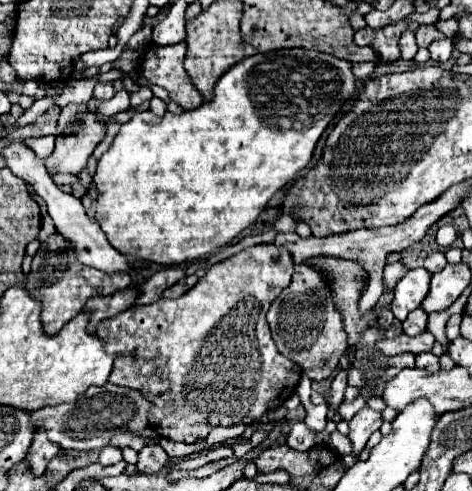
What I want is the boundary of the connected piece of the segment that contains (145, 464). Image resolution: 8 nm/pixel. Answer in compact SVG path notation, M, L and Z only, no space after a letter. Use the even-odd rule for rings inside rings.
M147 445L139 453L137 471L139 473L159 473L169 461L171 457L163 451L161 445Z

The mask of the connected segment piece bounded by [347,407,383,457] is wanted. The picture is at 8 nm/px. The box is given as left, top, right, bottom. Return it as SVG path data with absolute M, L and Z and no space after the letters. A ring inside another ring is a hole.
M363 407L351 421L349 421L349 439L351 439L351 445L353 445L353 451L351 455L359 457L361 451L365 449L371 433L379 431L383 425L383 417L379 411L373 411L369 407Z

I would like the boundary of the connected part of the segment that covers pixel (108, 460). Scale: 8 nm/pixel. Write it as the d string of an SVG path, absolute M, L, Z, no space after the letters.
M105 447L99 455L99 463L101 465L113 465L113 463L119 463L123 459L121 455L121 449L115 449L115 447Z

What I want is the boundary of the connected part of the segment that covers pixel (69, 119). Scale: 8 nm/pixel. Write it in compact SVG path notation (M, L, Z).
M75 103L65 105L61 109L61 117L59 117L59 125L57 125L55 151L45 159L49 175L53 175L53 173L77 175L85 167L87 159L93 155L95 147L103 141L105 133L107 133L107 125L99 119L97 111L87 111L85 103L81 103L81 105L75 105Z

